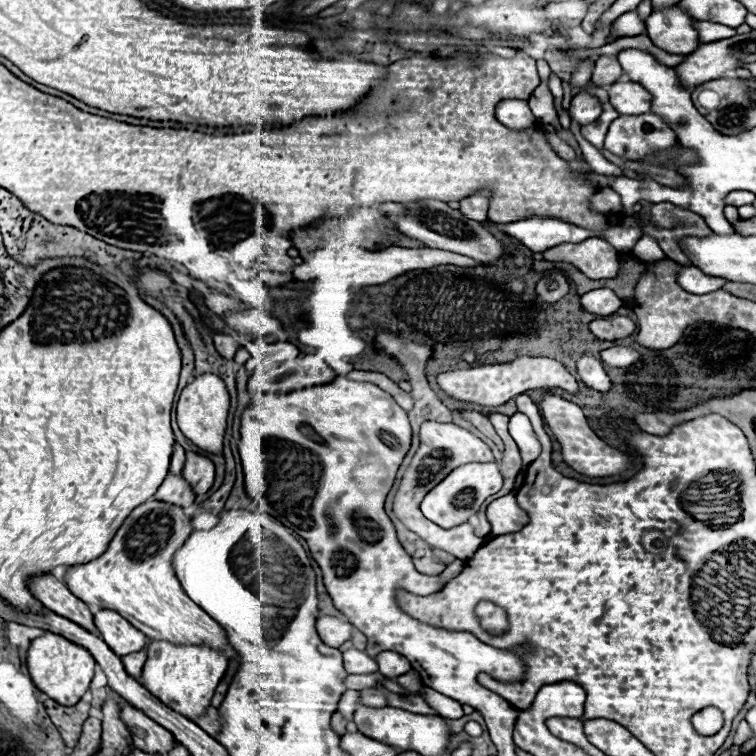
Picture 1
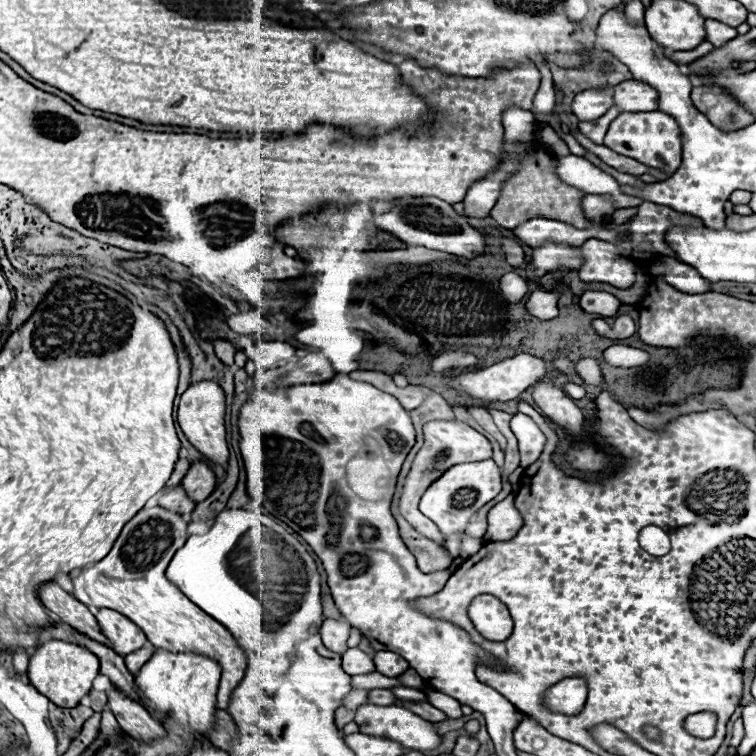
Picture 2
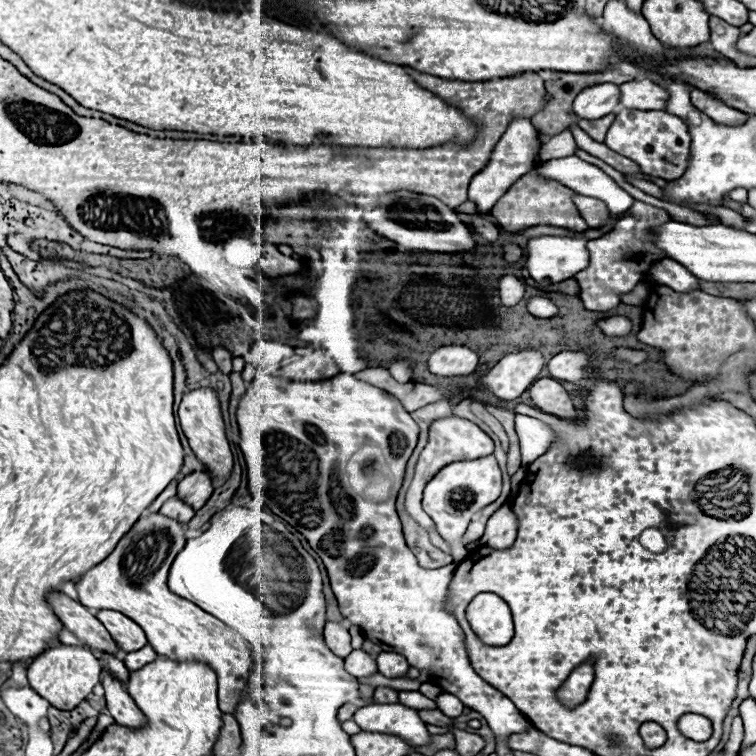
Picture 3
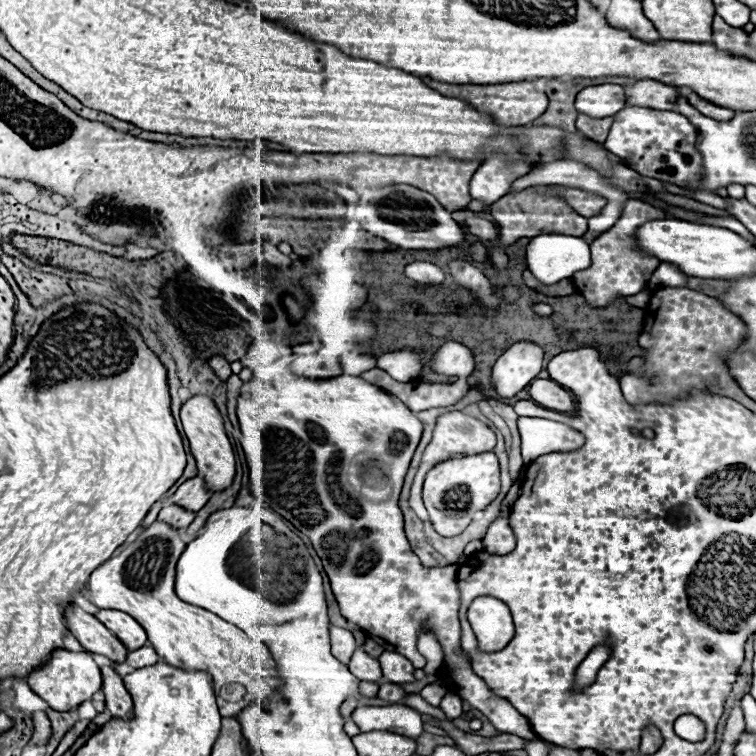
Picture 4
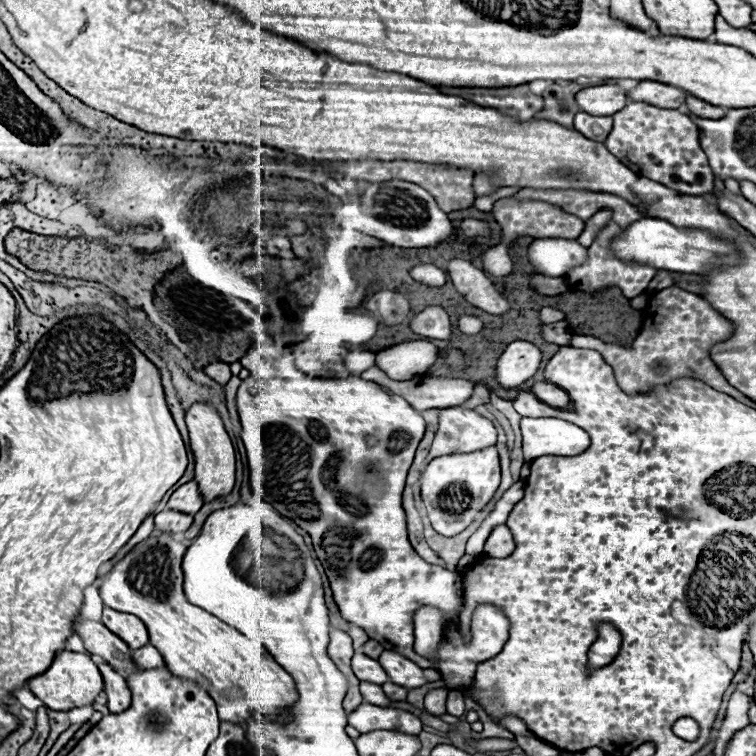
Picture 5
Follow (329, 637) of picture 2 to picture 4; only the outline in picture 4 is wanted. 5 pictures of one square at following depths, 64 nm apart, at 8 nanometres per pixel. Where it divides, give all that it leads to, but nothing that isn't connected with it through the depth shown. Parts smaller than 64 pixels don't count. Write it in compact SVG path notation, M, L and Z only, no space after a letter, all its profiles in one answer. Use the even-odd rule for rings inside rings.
M330 626L330 644L332 644L332 656L334 656L338 662L342 662L344 666L348 666L348 660L350 660L352 652L356 650L352 632L346 630L346 628Z

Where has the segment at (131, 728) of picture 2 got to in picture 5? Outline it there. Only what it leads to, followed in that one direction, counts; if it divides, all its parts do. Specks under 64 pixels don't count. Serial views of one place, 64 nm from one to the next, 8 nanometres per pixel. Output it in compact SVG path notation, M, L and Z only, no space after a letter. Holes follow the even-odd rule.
M100 662L98 668L104 676L104 692L108 694L110 712L124 712L130 706L130 688L126 680L104 662Z

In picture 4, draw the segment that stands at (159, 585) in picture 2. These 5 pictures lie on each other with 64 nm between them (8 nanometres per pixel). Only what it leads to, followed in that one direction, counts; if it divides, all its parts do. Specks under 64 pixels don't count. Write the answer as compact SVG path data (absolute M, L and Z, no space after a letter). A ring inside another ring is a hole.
M154 522L122 554L110 558L90 574L86 584L90 600L98 608L122 610L136 618L144 626L148 642L152 642L160 658L170 666L186 672L206 672L212 678L220 714L234 718L246 706L276 696L284 682L264 644L252 644L236 626L176 596L176 562L184 548L186 542L180 540L178 530L164 522Z

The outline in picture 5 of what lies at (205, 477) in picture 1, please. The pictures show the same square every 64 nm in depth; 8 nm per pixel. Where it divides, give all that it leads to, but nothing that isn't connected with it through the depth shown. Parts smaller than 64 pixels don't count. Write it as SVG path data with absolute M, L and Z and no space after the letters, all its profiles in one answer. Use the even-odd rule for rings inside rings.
M192 480L184 486L180 486L168 500L166 508L174 510L174 512L182 512L182 514L196 514L202 508L202 498L198 494L198 484Z

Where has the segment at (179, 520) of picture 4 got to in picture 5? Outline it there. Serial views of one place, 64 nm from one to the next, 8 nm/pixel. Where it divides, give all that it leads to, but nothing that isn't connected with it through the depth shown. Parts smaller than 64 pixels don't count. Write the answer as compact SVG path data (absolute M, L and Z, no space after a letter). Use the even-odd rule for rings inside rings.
M164 510L154 518L154 528L168 534L182 534L190 528L190 524L192 524L192 516L172 510Z

